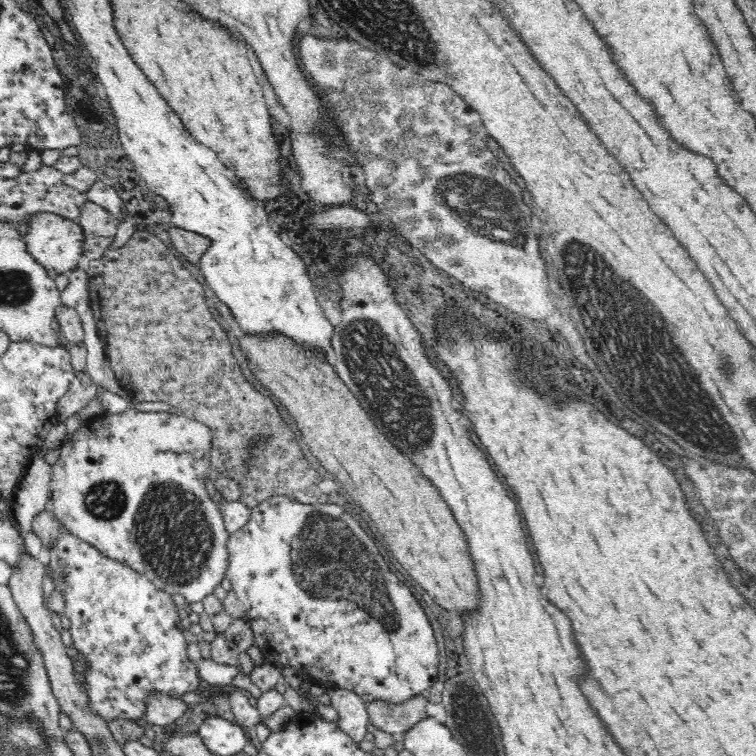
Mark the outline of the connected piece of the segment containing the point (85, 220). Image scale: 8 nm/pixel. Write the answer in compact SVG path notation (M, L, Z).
M87 201L76 221L84 231L84 260L100 260L114 242L118 220L105 208Z

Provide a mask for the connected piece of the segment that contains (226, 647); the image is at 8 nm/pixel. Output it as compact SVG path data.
M234 619L233 624L211 643L211 660L226 666L238 666L240 654L255 645L253 630L246 619Z

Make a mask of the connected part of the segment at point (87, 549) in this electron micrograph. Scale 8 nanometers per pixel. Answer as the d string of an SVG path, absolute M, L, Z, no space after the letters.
M62 530L58 538L53 542L53 545L49 548L50 558L47 564L47 575L52 578L56 590L60 590L64 597L64 604L66 610L63 615L70 621L70 634L72 635L72 641L74 641L73 647L78 650L78 653L84 654L84 660L88 668L84 670L84 684L81 684L83 690L85 690L86 696L88 697L89 707L95 712L100 718L103 718L107 723L112 720L118 720L118 718L124 718L124 720L136 720L136 718L143 718L146 714L146 696L150 692L160 692L168 696L180 699L182 694L194 692L201 679L199 678L196 662L188 659L187 649L189 643L186 642L178 623L181 622L179 619L179 605L174 603L172 595L158 589L152 581L148 580L146 575L140 574L135 570L132 570L128 565L123 562L118 562L108 558L104 553L101 553L96 547L90 543L78 538L76 535Z

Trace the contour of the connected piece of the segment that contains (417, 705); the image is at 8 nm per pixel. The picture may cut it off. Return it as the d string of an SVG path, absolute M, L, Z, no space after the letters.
M418 693L401 703L374 699L367 704L369 722L388 732L396 738L401 738L420 719L426 718L426 694Z

